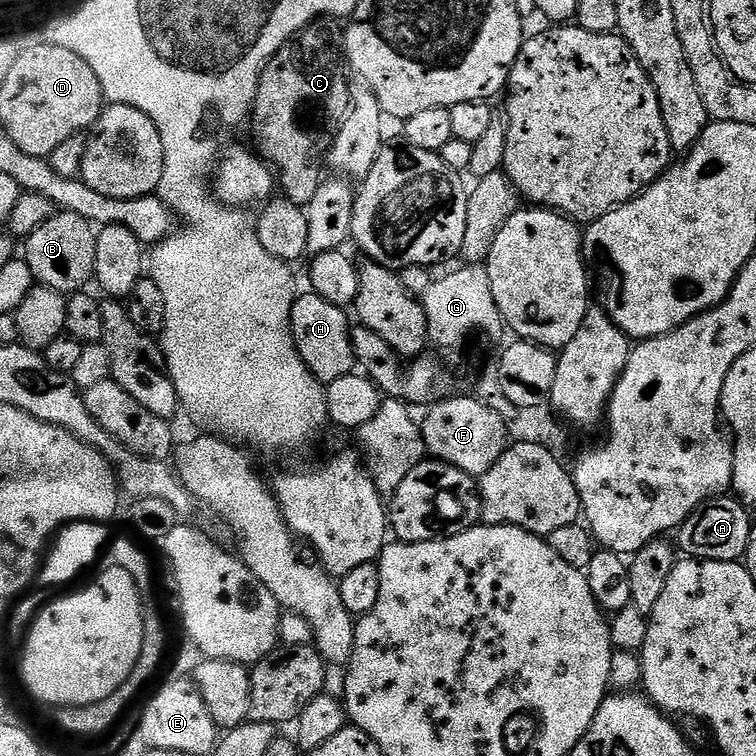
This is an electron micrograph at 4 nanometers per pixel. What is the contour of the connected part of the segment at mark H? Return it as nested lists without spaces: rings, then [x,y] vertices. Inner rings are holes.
[[[311,290],[297,295],[292,307],[292,333],[296,335],[296,348],[308,364],[317,380],[331,382],[346,374],[357,371],[357,347],[354,343],[353,325],[348,325],[348,316],[339,304],[332,304],[326,298]]]

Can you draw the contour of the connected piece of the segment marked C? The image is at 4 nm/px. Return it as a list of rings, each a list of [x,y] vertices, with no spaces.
[[[336,18],[314,20],[273,54],[272,61],[262,70],[256,102],[250,113],[250,124],[256,127],[255,147],[259,155],[277,168],[281,187],[284,186],[283,195],[301,206],[309,204],[324,184],[324,156],[326,160],[336,143],[340,125],[348,119],[354,107],[352,84],[348,81],[350,65],[344,50],[345,29],[342,24],[340,28],[339,23],[341,21]]]

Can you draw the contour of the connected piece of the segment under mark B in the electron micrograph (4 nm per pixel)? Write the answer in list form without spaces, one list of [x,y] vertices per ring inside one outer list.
[[[65,210],[57,211],[34,234],[26,238],[28,253],[26,259],[33,277],[43,287],[52,288],[55,292],[71,294],[85,287],[87,280],[93,279],[96,267],[96,232],[93,225],[77,213]]]

